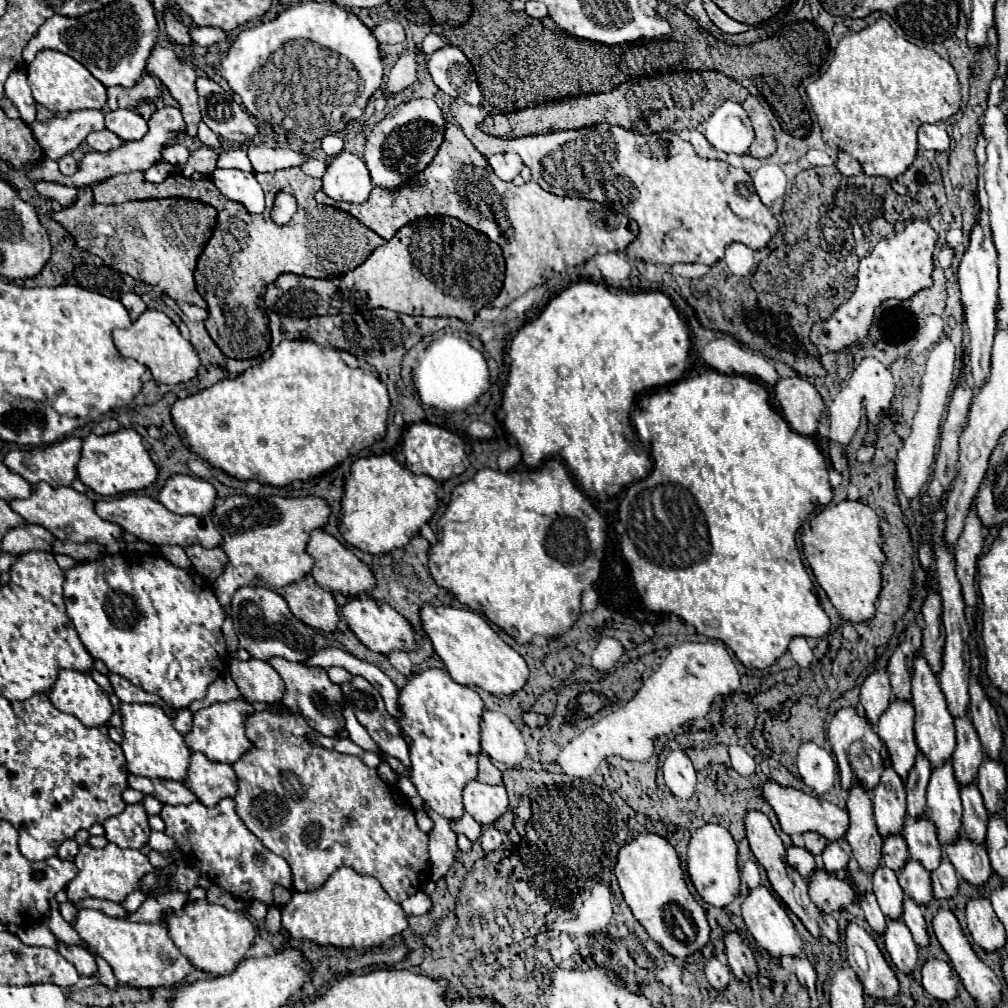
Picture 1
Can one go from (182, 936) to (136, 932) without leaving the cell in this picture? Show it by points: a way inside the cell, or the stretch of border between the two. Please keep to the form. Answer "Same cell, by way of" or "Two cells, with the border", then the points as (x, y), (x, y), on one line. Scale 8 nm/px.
Two cells, with the border (164, 923), (168, 928), (172, 941), (174, 941), (176, 947), (180, 948), (182, 955), (190, 960), (194, 969)

